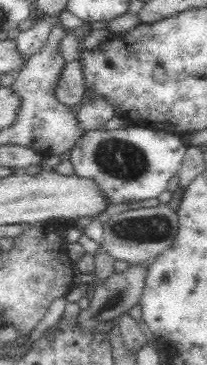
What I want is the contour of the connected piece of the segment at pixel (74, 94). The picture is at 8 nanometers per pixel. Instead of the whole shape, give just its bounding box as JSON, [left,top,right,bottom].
[55,61,88,106]

